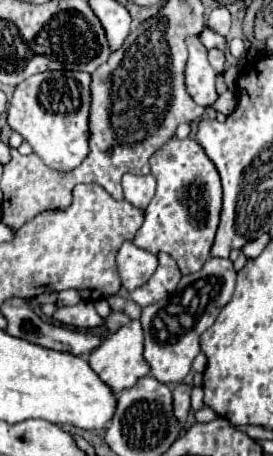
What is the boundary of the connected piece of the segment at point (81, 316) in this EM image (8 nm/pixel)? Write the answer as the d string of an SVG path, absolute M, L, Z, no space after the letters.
M80 302L76 306L56 308L54 320L76 328L96 328L102 324L102 318L96 314L92 302Z

